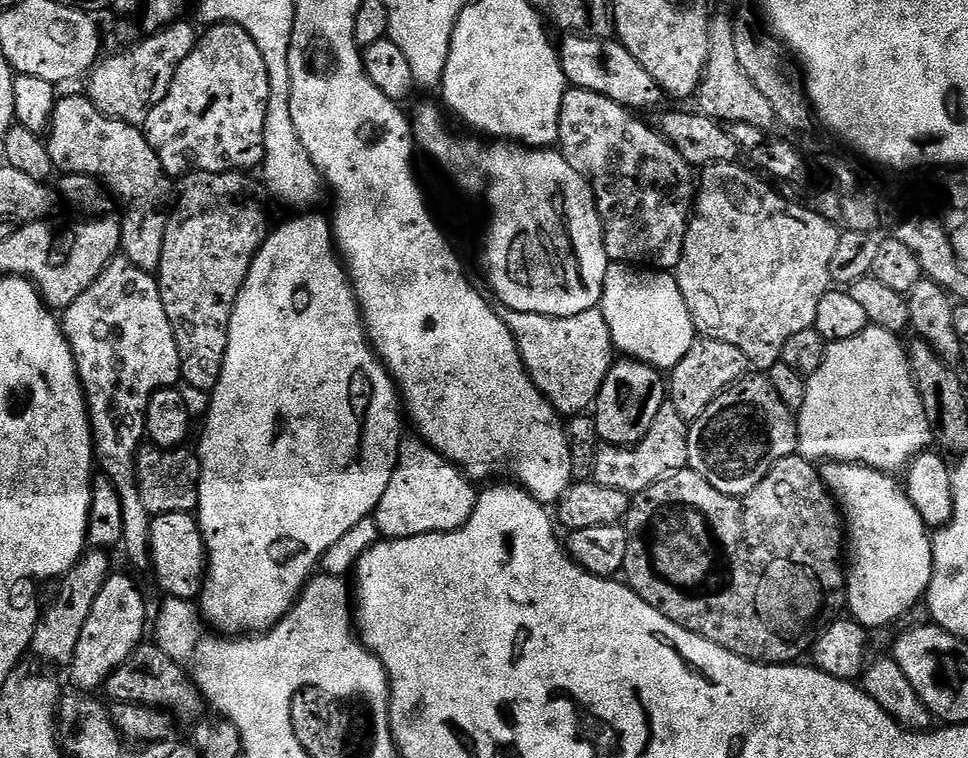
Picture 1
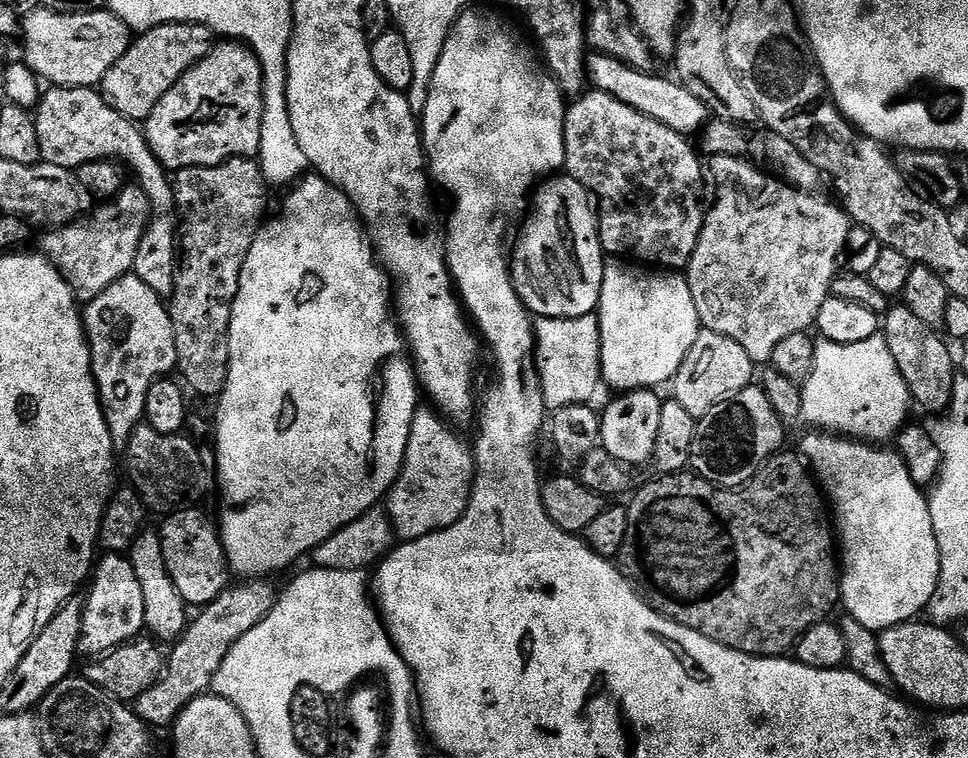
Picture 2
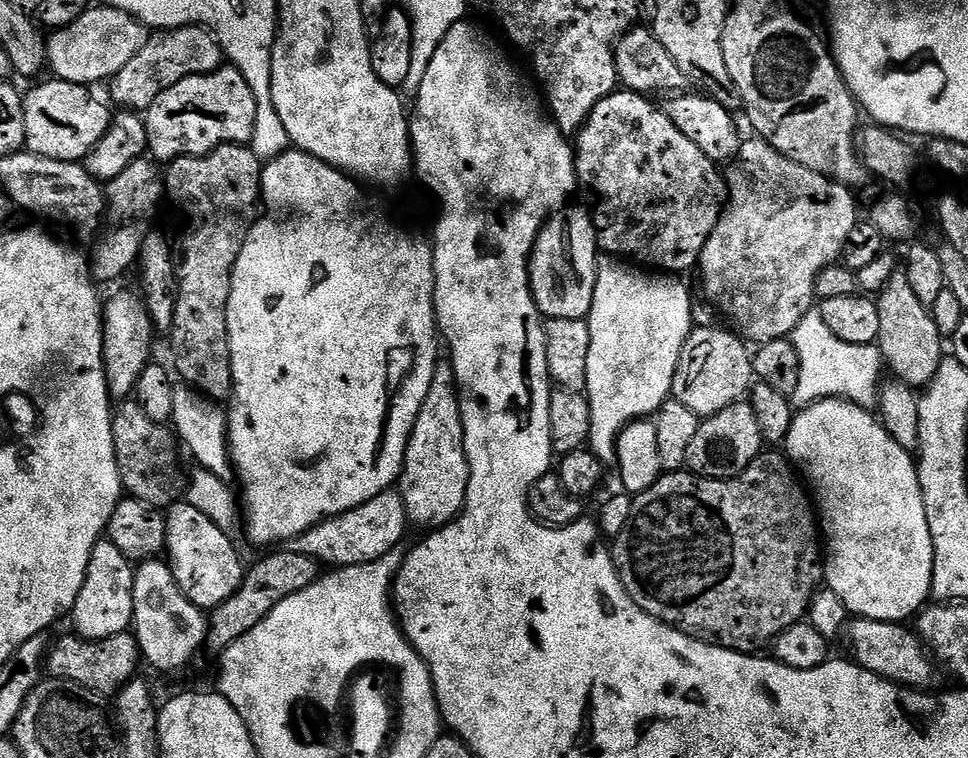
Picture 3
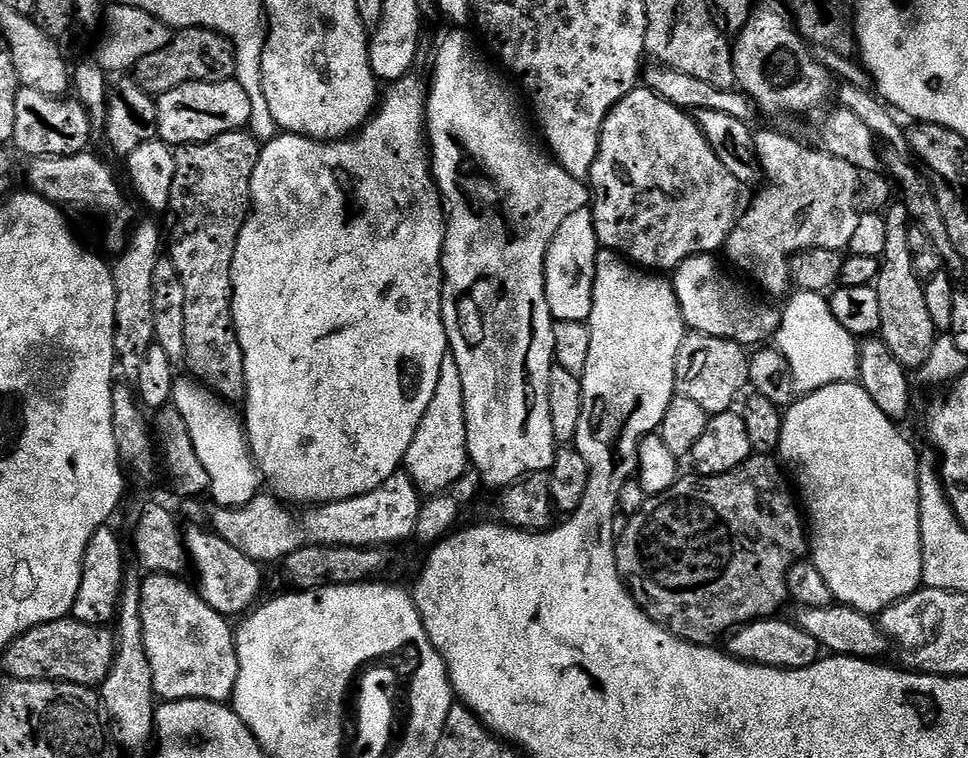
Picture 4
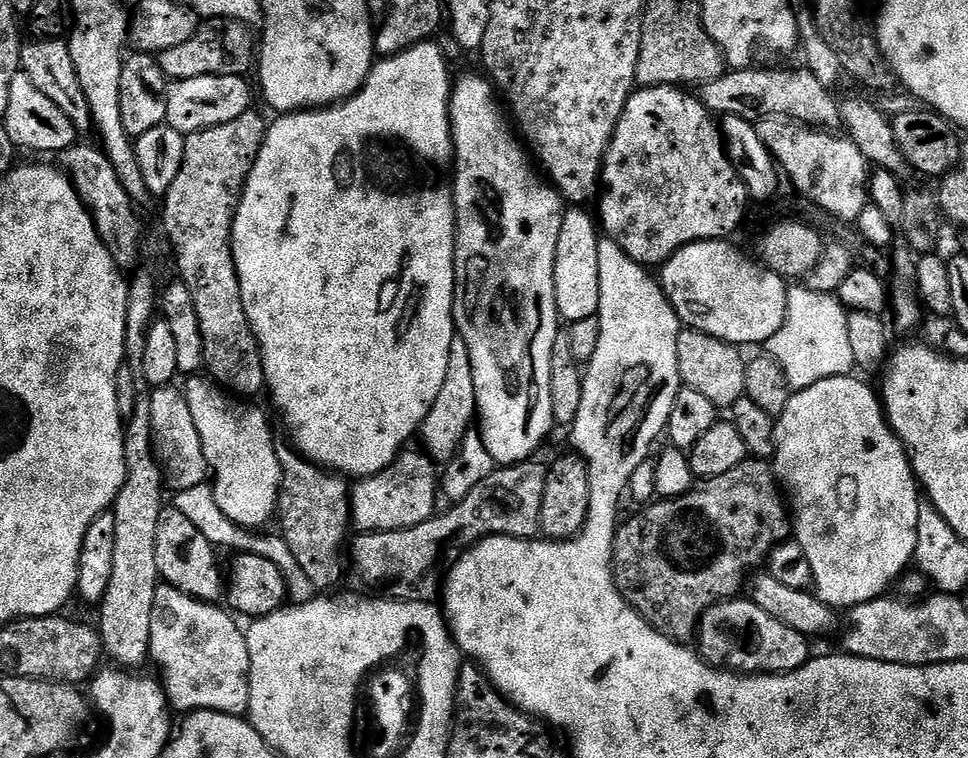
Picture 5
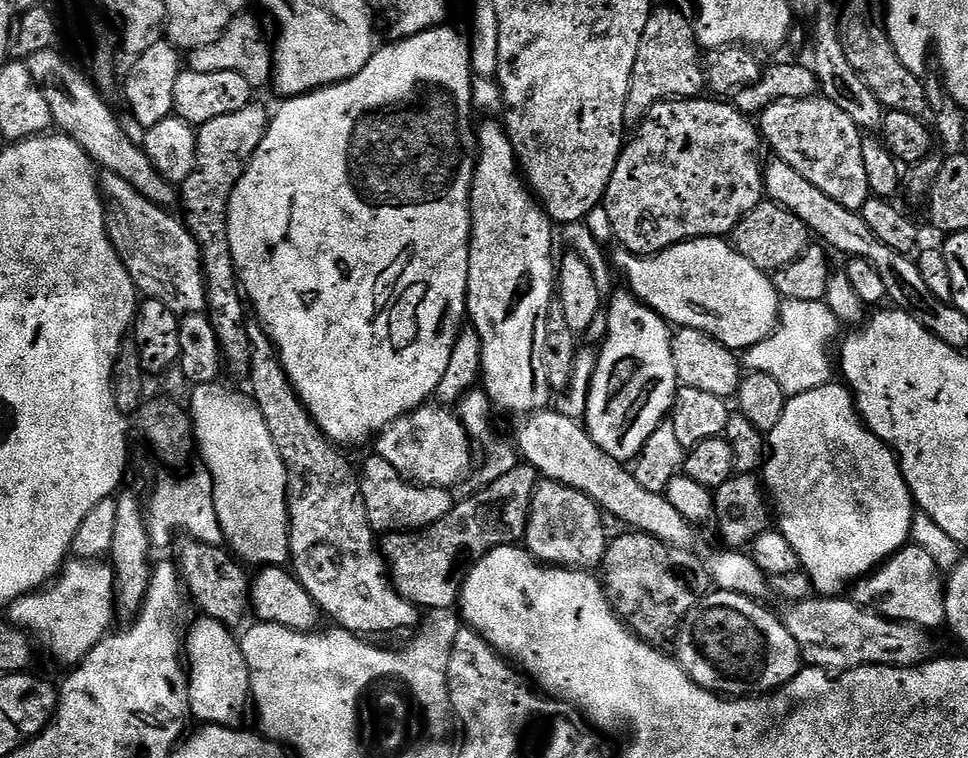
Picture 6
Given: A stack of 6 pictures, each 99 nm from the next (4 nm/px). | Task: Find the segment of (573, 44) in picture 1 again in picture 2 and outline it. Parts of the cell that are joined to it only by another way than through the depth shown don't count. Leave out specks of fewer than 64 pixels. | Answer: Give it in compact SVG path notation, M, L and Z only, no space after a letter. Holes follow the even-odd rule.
M592 54L586 60L586 76L595 91L610 94L618 98L618 102L626 102L626 106L634 106L634 110L654 118L654 122L662 122L662 126L670 126L670 130L678 134L695 137L710 119L708 108L702 98L690 94L688 87L680 83L679 79L667 80L660 75L634 70L613 56Z

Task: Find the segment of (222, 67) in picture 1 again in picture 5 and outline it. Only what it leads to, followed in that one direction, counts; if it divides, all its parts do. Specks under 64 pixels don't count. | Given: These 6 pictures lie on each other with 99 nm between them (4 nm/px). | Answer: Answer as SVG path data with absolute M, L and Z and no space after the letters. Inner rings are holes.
M207 76L169 83L166 88L167 127L187 134L226 126L253 107L252 88L243 76Z

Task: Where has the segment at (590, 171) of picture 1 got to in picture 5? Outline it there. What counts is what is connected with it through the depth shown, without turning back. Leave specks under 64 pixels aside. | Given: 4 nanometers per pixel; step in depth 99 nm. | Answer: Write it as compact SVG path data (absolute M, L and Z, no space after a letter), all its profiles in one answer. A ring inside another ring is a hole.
M671 84L633 91L604 155L602 184L608 187L608 193L599 197L599 223L630 259L645 266L663 266L688 244L731 237L731 232L739 230L750 205L749 190L730 162L717 117L688 92Z

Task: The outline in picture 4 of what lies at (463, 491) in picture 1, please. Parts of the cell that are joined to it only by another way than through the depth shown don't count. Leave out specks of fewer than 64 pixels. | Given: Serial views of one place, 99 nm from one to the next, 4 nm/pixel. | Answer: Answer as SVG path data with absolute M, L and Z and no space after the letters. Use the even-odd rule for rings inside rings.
M451 354L442 358L442 370L438 374L438 386L434 386L434 398L430 398L430 406L426 406L426 414L422 414L422 422L414 434L414 442L410 442L410 450L406 450L403 467L406 469L408 477L416 483L416 489L425 497L447 493L460 478L470 472L462 374L458 374L458 362Z

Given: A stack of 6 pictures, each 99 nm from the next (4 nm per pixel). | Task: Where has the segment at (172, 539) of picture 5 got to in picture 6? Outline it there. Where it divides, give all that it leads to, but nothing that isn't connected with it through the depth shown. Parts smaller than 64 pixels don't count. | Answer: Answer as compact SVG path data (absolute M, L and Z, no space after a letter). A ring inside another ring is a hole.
M181 535L179 539L175 541L174 549L176 548L176 557L174 557L174 563L177 568L180 569L180 578L184 582L184 587L190 593L191 599L192 596L196 599L196 604L201 609L199 610L203 615L209 616L211 620L217 620L218 622L222 622L223 624L229 626L236 626L236 623L239 622L240 619L243 618L244 615L249 615L250 612L250 576L247 576L244 571L246 571L245 565L241 563L239 559L227 547L217 546L215 544L207 544L206 542L202 542L201 540L196 540L192 536Z

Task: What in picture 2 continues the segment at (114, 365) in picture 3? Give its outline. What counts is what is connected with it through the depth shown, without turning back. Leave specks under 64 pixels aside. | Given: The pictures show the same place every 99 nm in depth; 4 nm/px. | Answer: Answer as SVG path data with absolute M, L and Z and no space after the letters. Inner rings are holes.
M129 274L118 278L98 298L87 301L82 308L84 321L84 337L88 339L88 349L92 352L92 373L96 379L96 389L100 395L102 414L106 418L106 426L110 430L113 445L127 446L130 434L144 420L146 394L150 394L150 386L156 380L165 379L177 371L176 347L174 346L174 326L168 313L168 304L142 278Z

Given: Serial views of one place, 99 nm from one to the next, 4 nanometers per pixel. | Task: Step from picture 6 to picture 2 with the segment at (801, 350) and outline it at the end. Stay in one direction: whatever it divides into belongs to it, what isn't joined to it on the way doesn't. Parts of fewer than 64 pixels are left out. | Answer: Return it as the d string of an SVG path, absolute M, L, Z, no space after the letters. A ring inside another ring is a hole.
M876 335L874 338L866 338L866 342L854 342L853 344L839 344L821 339L816 345L816 361L812 367L812 373L808 375L807 380L803 381L800 388L800 397L802 398L802 420L803 423L812 425L813 429L823 430L829 434L839 434L845 438L851 438L861 442L888 442L891 438L899 437L902 429L909 423L908 411L914 408L914 401L908 392L908 383L902 378L898 370L898 362L894 362L894 354L890 354L890 346L886 346L883 335Z

